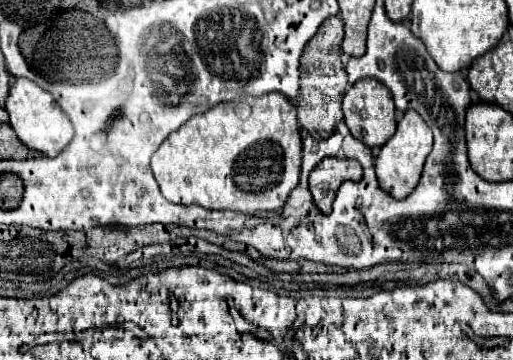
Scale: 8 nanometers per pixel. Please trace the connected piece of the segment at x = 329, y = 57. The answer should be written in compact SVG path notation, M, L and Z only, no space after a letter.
M332 16L324 20L316 36L306 44L300 60L300 96L298 120L314 140L326 140L334 134L336 124L342 122L342 96L348 88L348 76L340 62L340 42L344 38L342 20Z

